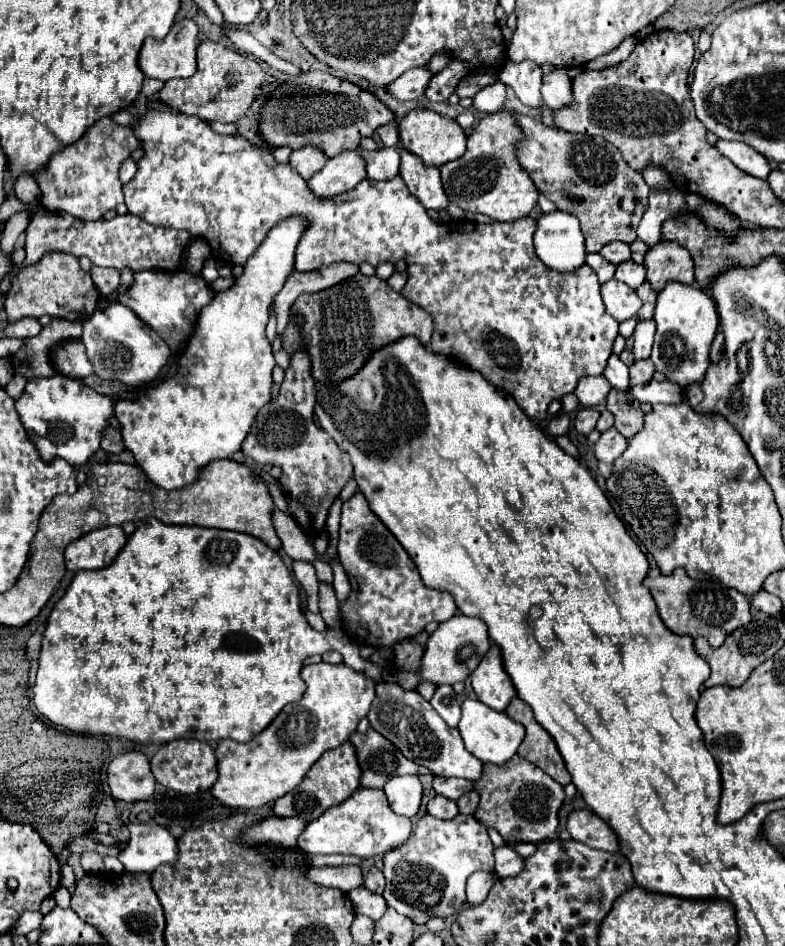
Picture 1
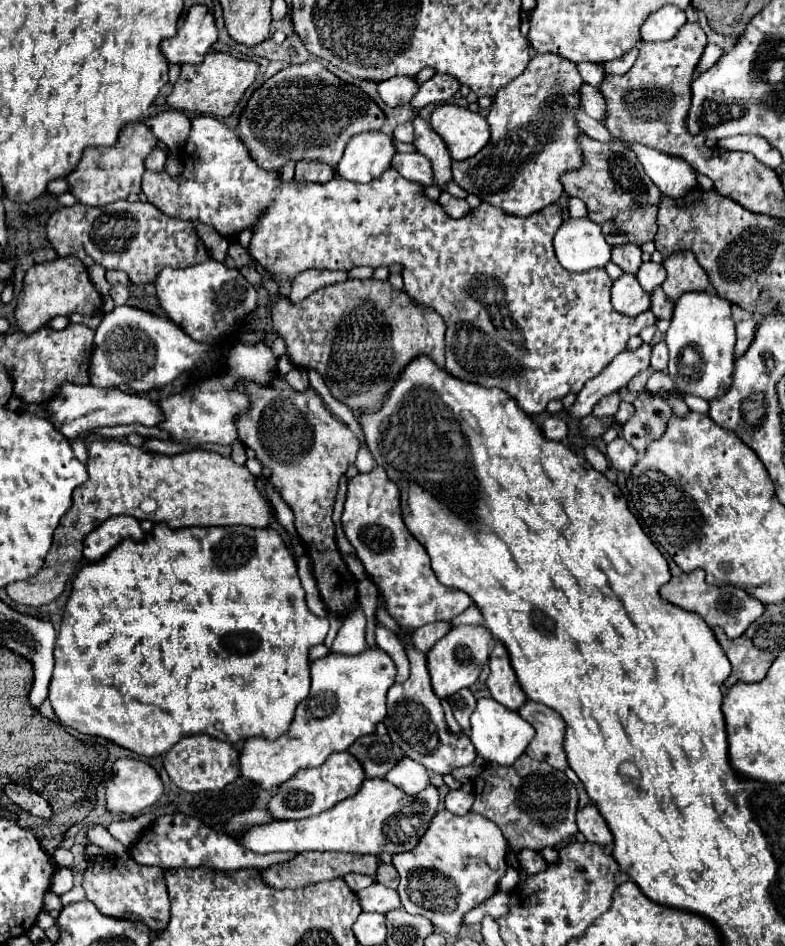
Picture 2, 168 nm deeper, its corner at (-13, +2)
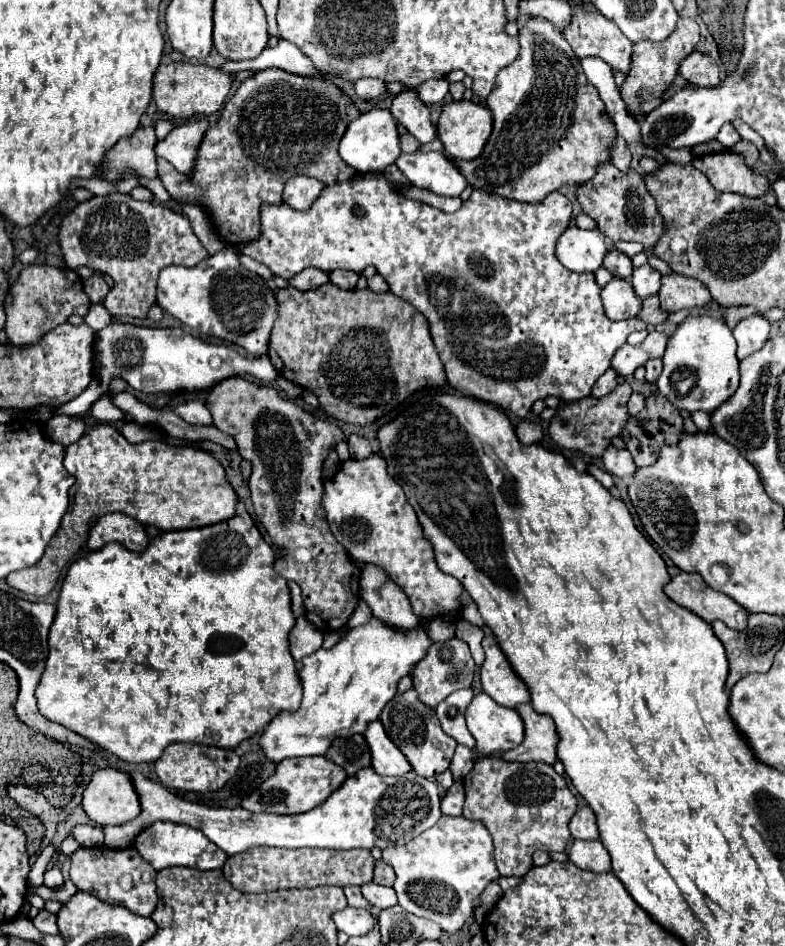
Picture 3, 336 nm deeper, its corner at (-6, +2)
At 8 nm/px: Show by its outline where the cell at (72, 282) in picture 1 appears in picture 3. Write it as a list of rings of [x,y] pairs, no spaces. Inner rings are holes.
[[[31,264],[21,270],[15,284],[9,288],[13,298],[5,298],[5,332],[15,346],[29,346],[47,334],[53,326],[63,324],[71,314],[85,316],[91,300],[83,290],[79,274],[71,268],[53,268],[47,264]]]

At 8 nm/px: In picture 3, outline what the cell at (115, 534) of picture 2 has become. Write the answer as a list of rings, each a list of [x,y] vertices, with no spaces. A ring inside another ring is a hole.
[[[105,514],[97,520],[97,524],[89,530],[89,540],[87,546],[89,550],[99,550],[101,546],[109,542],[121,542],[125,548],[133,552],[145,550],[147,534],[145,526],[137,522],[135,518],[129,518],[127,514]]]

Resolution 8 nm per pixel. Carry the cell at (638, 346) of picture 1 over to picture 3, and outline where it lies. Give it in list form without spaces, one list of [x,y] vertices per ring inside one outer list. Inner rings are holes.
[[[653,358],[653,360],[649,360],[649,362],[645,364],[645,370],[647,370],[645,380],[647,380],[647,382],[655,382],[655,380],[657,380],[657,376],[661,374],[661,368],[663,368],[661,358]]]

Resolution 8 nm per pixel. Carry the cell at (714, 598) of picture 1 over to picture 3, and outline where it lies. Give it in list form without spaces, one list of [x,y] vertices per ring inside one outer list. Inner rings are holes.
[[[681,572],[671,578],[671,582],[663,590],[673,602],[695,612],[709,624],[721,620],[735,630],[745,630],[747,626],[747,610],[735,604],[729,596],[705,586],[699,574]]]

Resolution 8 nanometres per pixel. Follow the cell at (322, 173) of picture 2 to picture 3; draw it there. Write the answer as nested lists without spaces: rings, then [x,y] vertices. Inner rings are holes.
[[[291,176],[285,182],[285,190],[283,190],[283,202],[293,206],[295,210],[307,210],[315,198],[319,196],[319,192],[323,190],[323,184],[317,178],[309,178],[309,176]]]

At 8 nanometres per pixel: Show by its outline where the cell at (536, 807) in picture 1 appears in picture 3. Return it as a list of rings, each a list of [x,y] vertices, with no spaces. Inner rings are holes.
[[[481,758],[475,762],[473,770],[463,780],[465,786],[465,806],[463,816],[481,820],[493,836],[495,846],[495,862],[501,876],[525,876],[531,868],[529,856],[535,850],[545,852],[563,852],[569,842],[569,818],[577,810],[577,800],[569,790],[563,776],[559,776],[553,766],[541,762],[507,762],[503,758]]]

